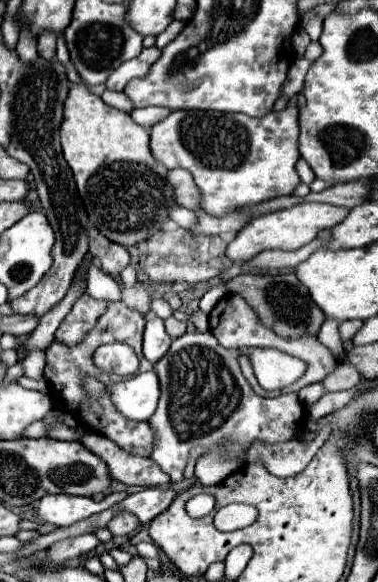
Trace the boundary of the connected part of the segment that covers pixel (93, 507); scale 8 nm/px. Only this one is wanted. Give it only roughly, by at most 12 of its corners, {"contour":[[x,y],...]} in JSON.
{"contour":[[129,493],[101,501],[45,495],[35,505],[43,523],[69,527],[121,503]]}

